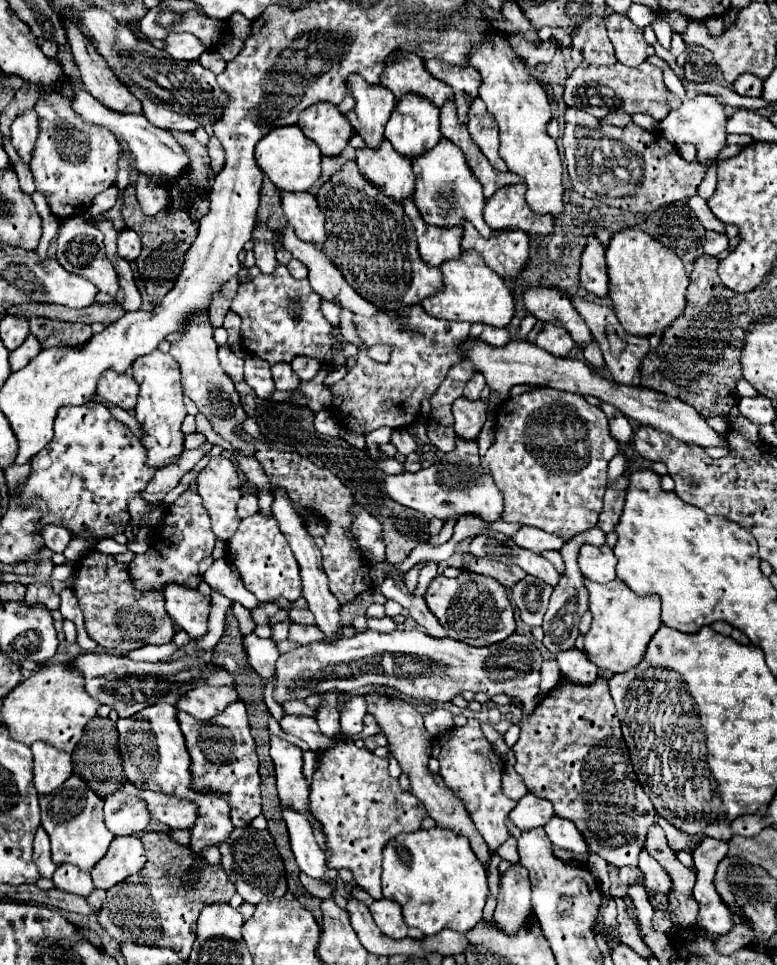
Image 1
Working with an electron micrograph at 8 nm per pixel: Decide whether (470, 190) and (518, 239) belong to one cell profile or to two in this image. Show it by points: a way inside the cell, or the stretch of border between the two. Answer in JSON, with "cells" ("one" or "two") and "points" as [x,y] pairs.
{"cells":"two","points":[[463,227],[465,221],[470,221],[473,227],[485,237],[490,237],[493,231]]}

